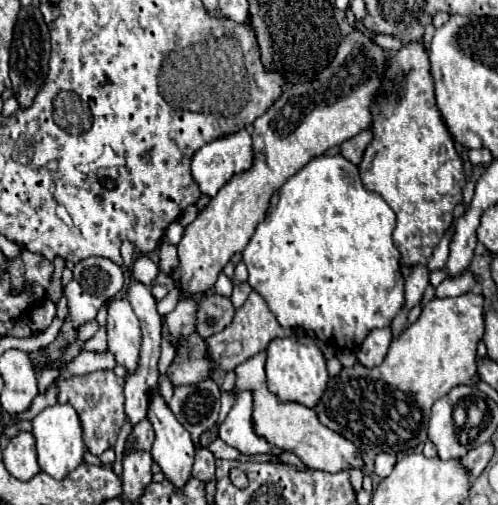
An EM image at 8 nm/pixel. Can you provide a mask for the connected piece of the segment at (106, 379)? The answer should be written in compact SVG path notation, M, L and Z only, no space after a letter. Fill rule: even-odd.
M94 371L80 377L60 379L58 385L58 403L70 403L82 423L84 445L92 455L102 455L106 449L114 449L118 431L124 423L124 379L118 379L114 371Z

